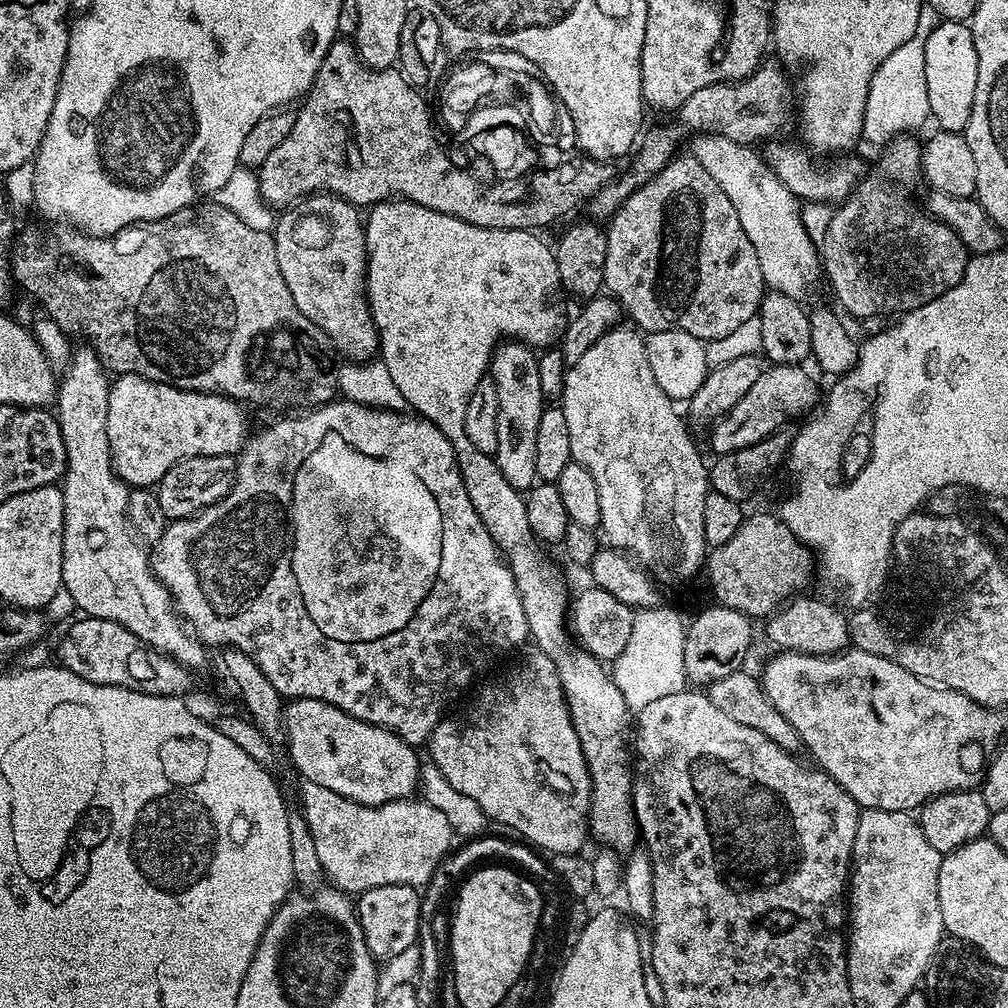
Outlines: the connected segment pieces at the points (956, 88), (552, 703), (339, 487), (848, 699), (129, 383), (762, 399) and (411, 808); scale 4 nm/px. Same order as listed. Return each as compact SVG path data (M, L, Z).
M940 20L935 30L926 38L926 94L930 98L931 119L942 132L963 133L970 122L970 110L974 110L974 89L978 87L978 50L974 50L971 27L959 20Z
M531 651L501 680L486 685L477 694L465 728L460 720L441 719L428 739L426 751L432 755L431 764L442 772L447 782L461 795L472 798L489 821L497 820L513 828L520 835L517 837L537 849L545 848L548 854L576 854L590 840L588 807L592 801L592 783L554 662L544 652Z
M331 433L325 437L327 443L308 460L298 478L298 492L294 502L294 518L296 518L296 568L298 576L304 576L304 599L307 600L309 612L314 612L317 624L333 629L339 640L369 640L389 629L398 628L408 619L412 612L412 602L420 600L431 583L433 572L436 572L436 550L441 548L441 535L438 532L438 502L434 494L414 475L405 475L405 480L394 480L395 469L387 461L374 459L373 456L359 454L338 434Z
M857 648L840 651L832 656L807 656L804 653L789 651L781 651L776 655L778 656L765 666L764 676L762 675L765 694L770 698L770 702L774 702L774 710L778 710L778 714L782 714L782 718L786 718L786 722L790 722L790 726L794 726L794 730L798 730L801 745L806 752L808 748L809 754L817 760L813 761L818 765L820 771L825 772L830 778L834 778L834 782L838 782L838 786L842 786L842 790L846 790L846 794L850 794L850 798L854 798L854 802L859 804L861 809L873 808L874 810L911 813L913 810L923 808L935 796L941 796L947 792L976 790L983 785L990 757L1005 739L1003 716L1005 713L1003 711L982 706L978 702L966 698L966 694L961 692L928 684L925 680L920 680L914 674L910 674L910 670L898 666L898 662L885 656L863 652Z
M120 374L111 381L110 402L106 430L110 438L112 465L120 479L133 489L151 489L178 462L191 456L231 456L239 453L249 439L245 409L229 396L217 396L211 392L187 392L172 384L159 384L144 376Z
M799 363L765 367L758 382L746 390L742 402L738 402L738 406L734 406L711 425L713 453L725 456L746 446L754 446L754 442L762 442L762 438L774 434L789 422L796 422L792 420L799 416L807 417L817 407L818 396L816 400L816 384L811 374L802 369Z
M301 779L299 783L298 812L304 816L314 838L318 861L321 862L327 883L342 892L359 894L378 886L395 884L409 884L419 889L428 883L438 862L442 862L453 847L454 833L446 816L423 799L395 800L389 804L359 804L350 798L342 798L342 794L334 794L334 790L326 790L326 786L318 786L318 782Z

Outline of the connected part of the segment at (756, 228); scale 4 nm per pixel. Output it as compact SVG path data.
M716 132L696 134L691 137L690 155L702 162L702 170L718 182L722 194L730 198L730 206L746 230L746 238L758 254L758 266L762 266L762 278L773 292L795 298L802 297L822 272L818 244L811 240L800 217L801 201L796 199L774 174L773 170L755 147L739 144L730 138L722 138Z

